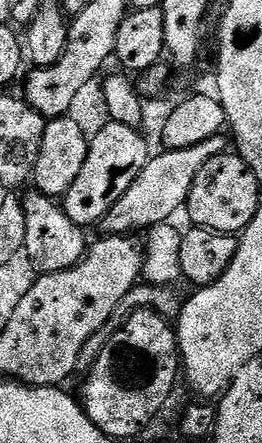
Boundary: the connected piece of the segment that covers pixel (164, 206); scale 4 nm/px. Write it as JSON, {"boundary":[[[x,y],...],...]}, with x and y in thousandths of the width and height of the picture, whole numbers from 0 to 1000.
{"boundary":[[[817,305],[798,309],[798,318],[767,318],[767,327],[737,327],[737,336],[634,336],[580,348],[561,361],[553,381],[538,381],[538,391],[523,391],[523,409],[508,409],[508,418],[492,418],[492,427],[477,427],[477,438],[462,442],[462,454],[447,454],[447,463],[431,463],[431,472],[416,472],[416,481],[401,481],[401,490],[382,494],[370,512],[393,530],[496,530],[511,533],[515,521],[557,526],[580,512],[595,512],[607,503],[634,503],[664,497],[668,483],[695,479],[714,465],[714,447],[721,445],[721,427],[737,427],[737,409],[752,409],[752,391],[767,391],[782,363],[813,363],[813,354],[855,348],[870,339],[874,323],[851,305]]]}

